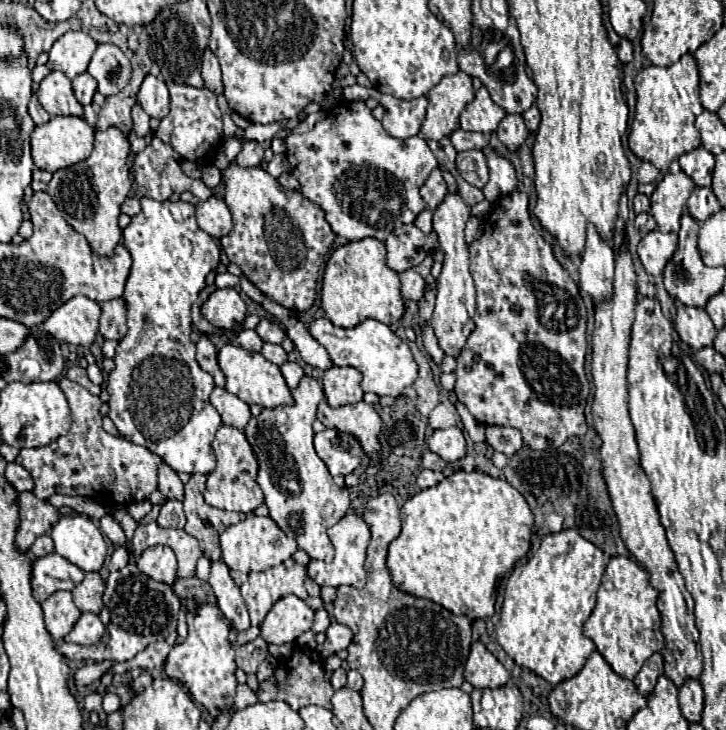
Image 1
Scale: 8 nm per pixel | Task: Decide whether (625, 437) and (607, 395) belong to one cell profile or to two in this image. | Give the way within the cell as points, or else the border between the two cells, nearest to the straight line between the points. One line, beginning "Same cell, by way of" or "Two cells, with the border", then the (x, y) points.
Same cell, by way of (615, 416)

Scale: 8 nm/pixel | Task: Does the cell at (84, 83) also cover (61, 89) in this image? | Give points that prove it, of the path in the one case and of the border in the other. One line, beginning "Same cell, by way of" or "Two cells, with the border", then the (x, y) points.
Two cells, with the border (72, 79), (73, 92), (75, 93), (77, 100), (84, 106)

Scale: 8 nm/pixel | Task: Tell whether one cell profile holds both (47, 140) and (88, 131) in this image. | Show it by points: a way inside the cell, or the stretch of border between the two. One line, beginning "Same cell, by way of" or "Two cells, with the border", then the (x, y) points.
Same cell, by way of (47, 141), (78, 139)

